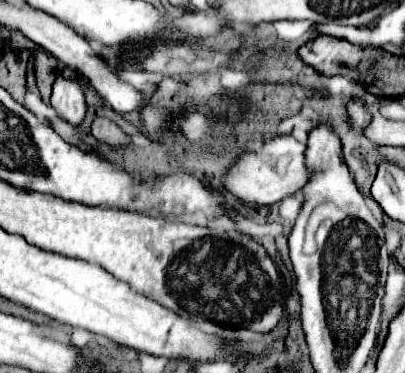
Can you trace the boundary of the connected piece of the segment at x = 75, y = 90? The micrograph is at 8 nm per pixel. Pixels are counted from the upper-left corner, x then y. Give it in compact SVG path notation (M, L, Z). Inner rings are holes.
M57 76L55 84L53 84L51 106L69 124L73 124L73 126L81 124L81 120L85 116L85 110L87 110L87 104L85 104L83 88L81 88L81 84L79 84L79 80L75 76L73 78Z

